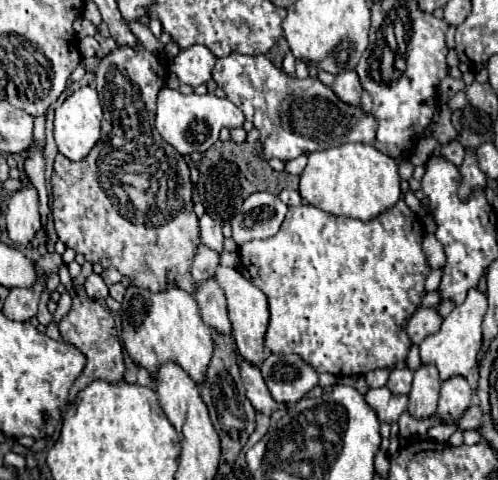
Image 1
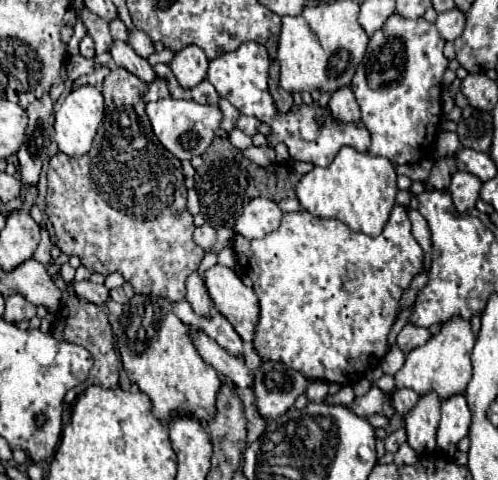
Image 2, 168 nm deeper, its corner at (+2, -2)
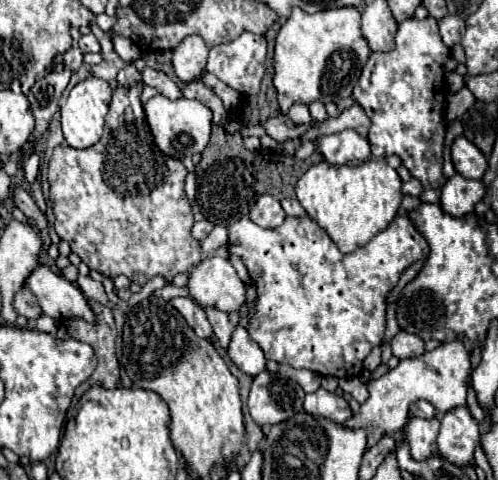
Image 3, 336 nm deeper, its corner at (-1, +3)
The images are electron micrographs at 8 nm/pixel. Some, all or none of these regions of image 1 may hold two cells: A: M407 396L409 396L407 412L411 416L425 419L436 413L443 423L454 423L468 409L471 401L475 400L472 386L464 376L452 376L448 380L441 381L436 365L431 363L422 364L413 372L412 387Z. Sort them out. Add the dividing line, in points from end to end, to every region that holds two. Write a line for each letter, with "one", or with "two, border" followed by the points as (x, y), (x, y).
A: two, border (441, 381), (434, 409), (435, 412)

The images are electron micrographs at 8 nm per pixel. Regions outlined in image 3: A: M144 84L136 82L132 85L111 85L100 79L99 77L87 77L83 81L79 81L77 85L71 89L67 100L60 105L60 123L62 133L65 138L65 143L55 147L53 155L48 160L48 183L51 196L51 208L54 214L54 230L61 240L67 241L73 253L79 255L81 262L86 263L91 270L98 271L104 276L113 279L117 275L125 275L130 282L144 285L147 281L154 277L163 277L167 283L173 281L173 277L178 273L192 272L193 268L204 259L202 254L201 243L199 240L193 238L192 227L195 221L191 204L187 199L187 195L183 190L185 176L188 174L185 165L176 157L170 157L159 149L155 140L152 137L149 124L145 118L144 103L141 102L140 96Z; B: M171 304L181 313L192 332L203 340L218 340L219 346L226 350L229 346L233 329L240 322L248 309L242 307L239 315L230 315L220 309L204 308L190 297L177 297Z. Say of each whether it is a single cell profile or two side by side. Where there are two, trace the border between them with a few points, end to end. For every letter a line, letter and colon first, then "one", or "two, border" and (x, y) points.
A: two, border (113, 85), (109, 108), (106, 112), (100, 138), (86, 148), (74, 148), (65, 143)
B: two, border (204, 308), (206, 319), (211, 325), (214, 337)

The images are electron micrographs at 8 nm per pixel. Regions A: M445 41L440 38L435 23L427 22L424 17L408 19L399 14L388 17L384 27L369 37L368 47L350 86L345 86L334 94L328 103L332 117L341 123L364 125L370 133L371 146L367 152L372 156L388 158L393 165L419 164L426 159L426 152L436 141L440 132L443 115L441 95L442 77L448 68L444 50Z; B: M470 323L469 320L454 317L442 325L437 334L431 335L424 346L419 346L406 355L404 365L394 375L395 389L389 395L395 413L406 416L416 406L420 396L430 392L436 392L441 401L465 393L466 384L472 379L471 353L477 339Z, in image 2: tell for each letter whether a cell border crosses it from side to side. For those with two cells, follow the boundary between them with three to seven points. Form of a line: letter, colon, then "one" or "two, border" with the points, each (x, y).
A: two, border (349, 86), (360, 110), (360, 123)
B: two, border (395, 389), (411, 388), (419, 396)

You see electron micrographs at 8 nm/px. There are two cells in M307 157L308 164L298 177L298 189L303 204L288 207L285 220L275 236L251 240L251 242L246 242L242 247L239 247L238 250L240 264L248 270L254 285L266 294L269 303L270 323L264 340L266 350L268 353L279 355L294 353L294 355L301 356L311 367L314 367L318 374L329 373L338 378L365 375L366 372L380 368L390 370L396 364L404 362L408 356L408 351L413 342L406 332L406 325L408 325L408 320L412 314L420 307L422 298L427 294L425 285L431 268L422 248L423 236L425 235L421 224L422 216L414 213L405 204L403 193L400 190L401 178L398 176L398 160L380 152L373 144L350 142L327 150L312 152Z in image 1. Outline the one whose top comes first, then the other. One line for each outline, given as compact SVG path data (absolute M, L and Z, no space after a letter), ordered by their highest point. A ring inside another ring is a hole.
M350 142L312 152L307 157L308 164L298 177L300 196L303 203L316 206L324 212L370 220L392 208L403 197L398 160L380 152L373 144Z
M400 197L400 200L392 208L388 208L385 212L380 212L378 216L370 220L336 216L329 214L329 212L324 212L324 210L320 210L316 206L303 203L298 206L288 207L285 220L275 236L251 240L251 242L246 242L242 247L239 247L240 264L248 270L254 285L266 294L269 303L270 323L264 340L267 352L279 355L294 353L294 355L301 356L311 367L314 367L315 372L318 372L318 374L329 373L338 378L341 376L365 375L366 372L372 372L380 368L390 370L396 364L404 362L408 356L410 346L413 344L408 332L406 332L406 325L408 325L408 320L412 314L420 307L422 298L427 294L425 290L426 279L429 278L431 272L428 259L422 248L425 231L421 224L421 218L420 214L414 213L405 204L403 197Z

